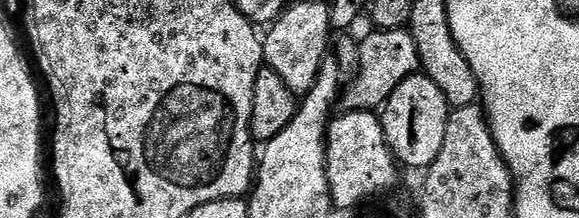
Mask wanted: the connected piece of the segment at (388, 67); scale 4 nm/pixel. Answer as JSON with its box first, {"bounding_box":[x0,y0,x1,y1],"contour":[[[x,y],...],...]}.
{"bounding_box":[342,28,420,111],"contour":[[[379,28],[371,31],[359,43],[360,69],[351,75],[352,82],[343,87],[342,106],[345,111],[370,110],[375,111],[383,107],[385,100],[406,80],[411,74],[420,70],[420,57],[418,48],[414,44],[414,36],[411,30],[401,28],[398,30],[382,30]]]}

